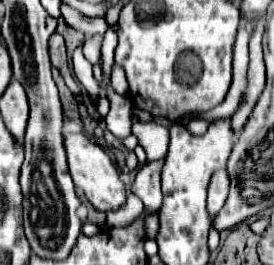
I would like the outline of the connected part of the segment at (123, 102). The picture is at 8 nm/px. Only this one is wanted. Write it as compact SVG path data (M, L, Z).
M103 74L101 81L101 89L105 93L105 97L109 99L111 107L109 107L109 113L105 117L105 125L107 125L107 131L111 131L117 139L123 139L127 135L131 135L131 103L127 97L115 93L115 89L111 87L111 81L107 79L107 75Z

